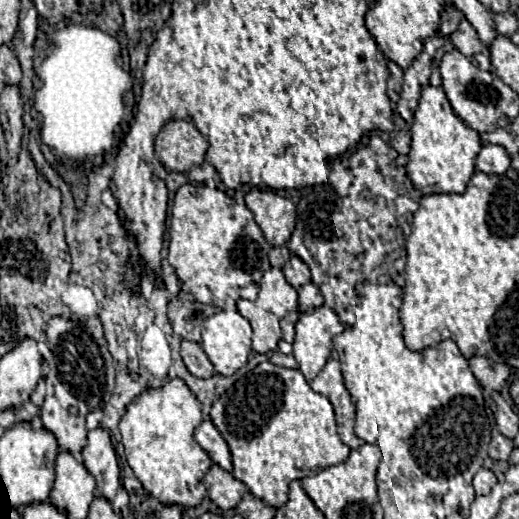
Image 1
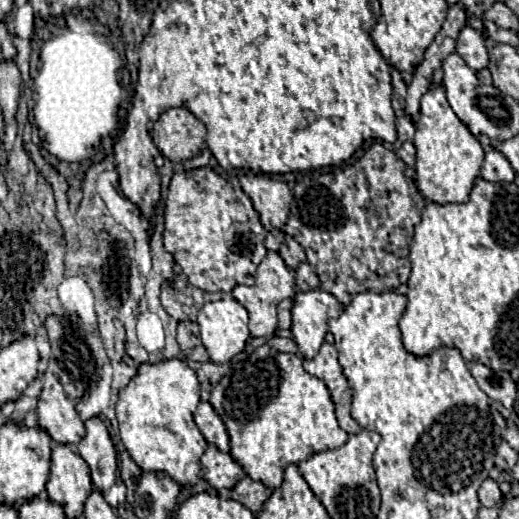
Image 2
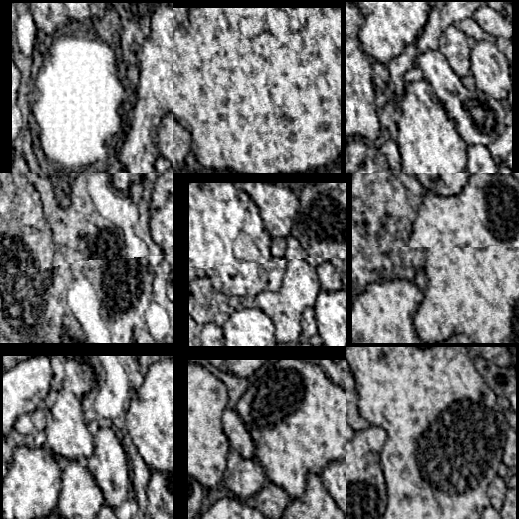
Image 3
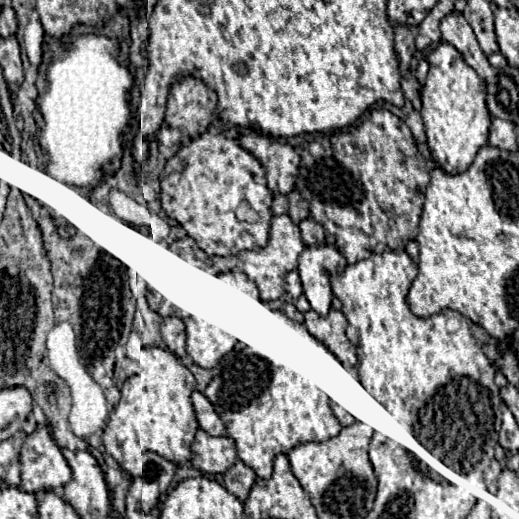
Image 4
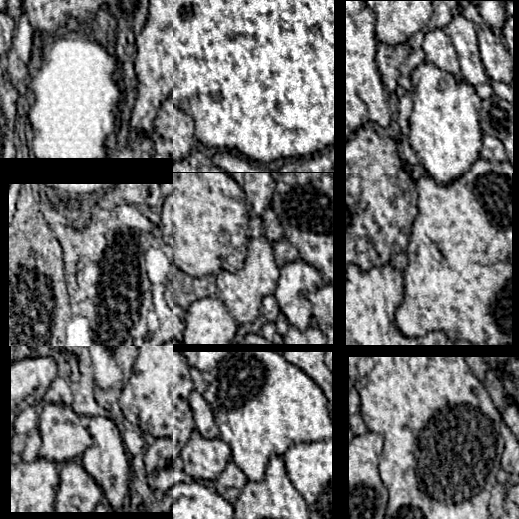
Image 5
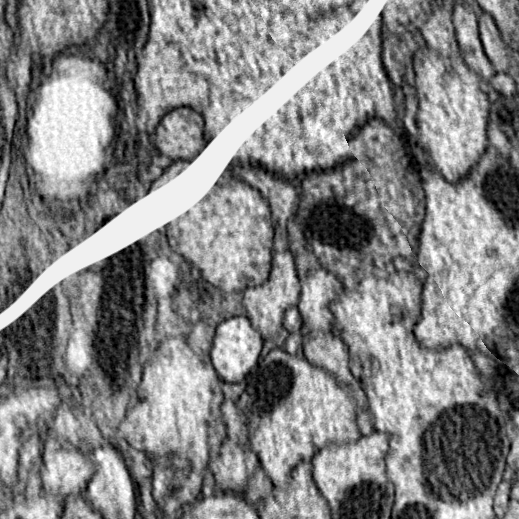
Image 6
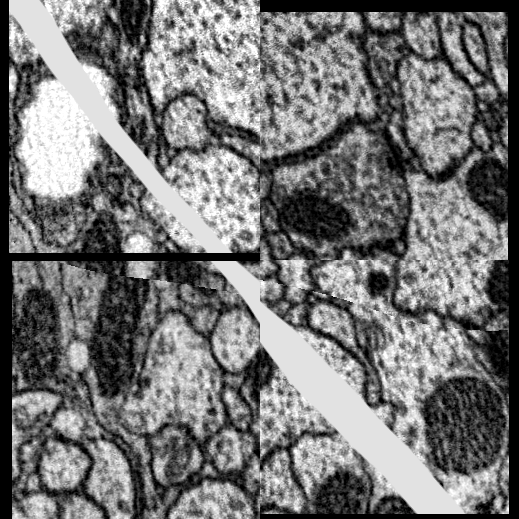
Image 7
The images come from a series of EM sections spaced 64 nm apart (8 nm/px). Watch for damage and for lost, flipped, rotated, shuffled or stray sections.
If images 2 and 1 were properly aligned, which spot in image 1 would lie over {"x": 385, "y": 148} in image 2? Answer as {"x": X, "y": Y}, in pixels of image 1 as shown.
{"x": 382, "y": 135}

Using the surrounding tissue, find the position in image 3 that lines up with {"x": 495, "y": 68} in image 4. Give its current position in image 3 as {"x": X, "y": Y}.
{"x": 471, "y": 96}

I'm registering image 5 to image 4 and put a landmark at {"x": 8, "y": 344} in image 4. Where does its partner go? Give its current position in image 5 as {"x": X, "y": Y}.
{"x": 26, "y": 324}

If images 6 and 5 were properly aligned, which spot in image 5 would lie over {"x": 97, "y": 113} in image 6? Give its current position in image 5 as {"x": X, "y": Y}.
{"x": 99, "y": 98}

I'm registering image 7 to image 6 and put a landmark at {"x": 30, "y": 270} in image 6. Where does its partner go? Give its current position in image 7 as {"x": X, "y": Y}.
{"x": 42, "y": 279}

